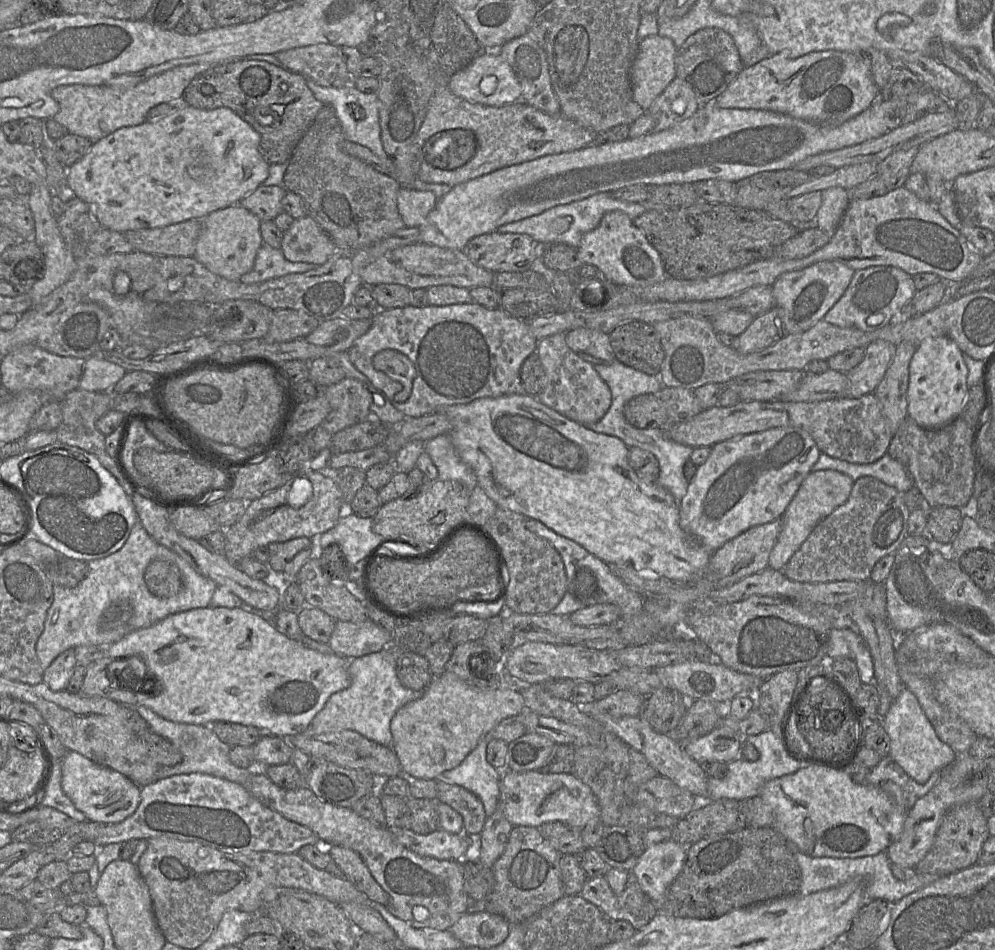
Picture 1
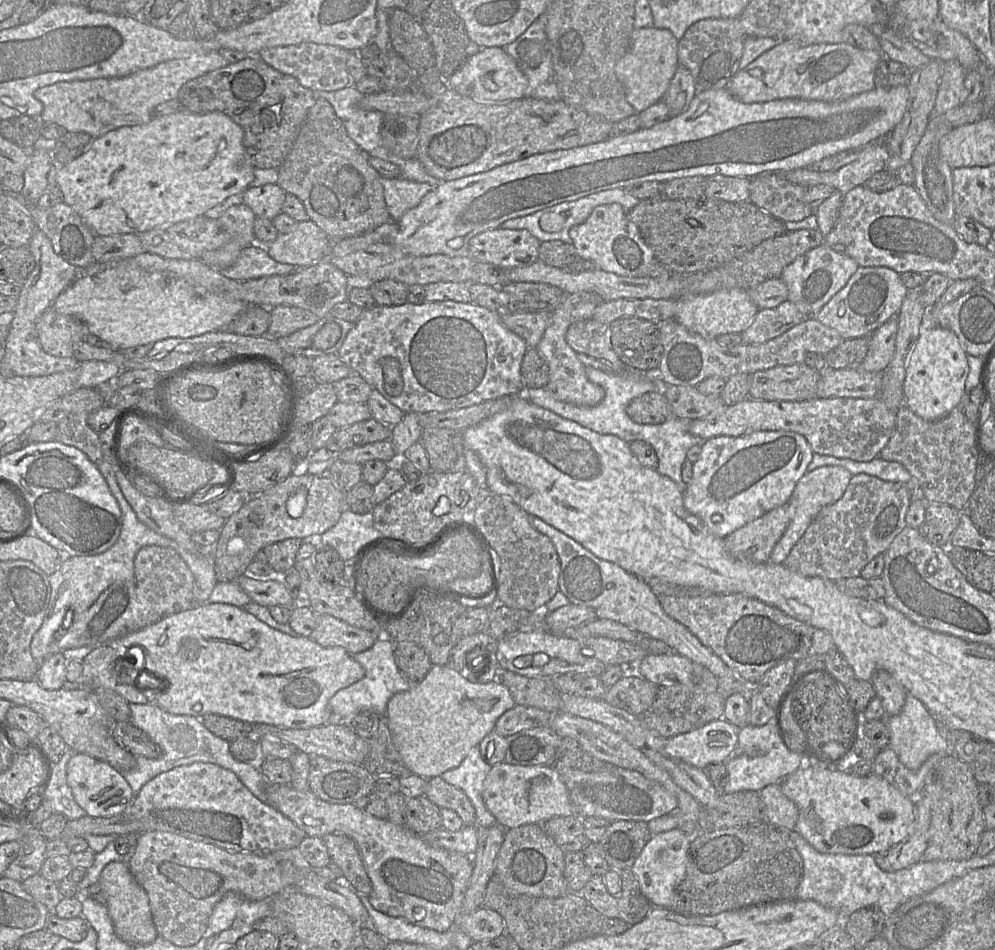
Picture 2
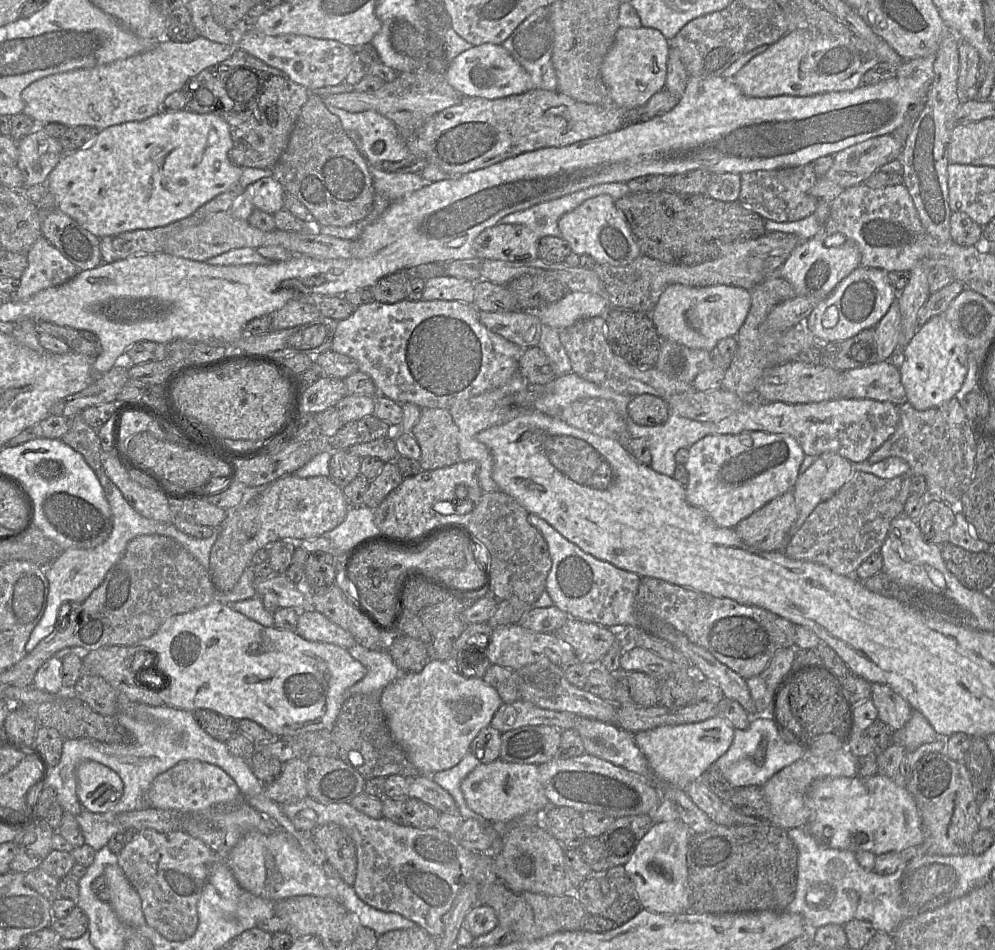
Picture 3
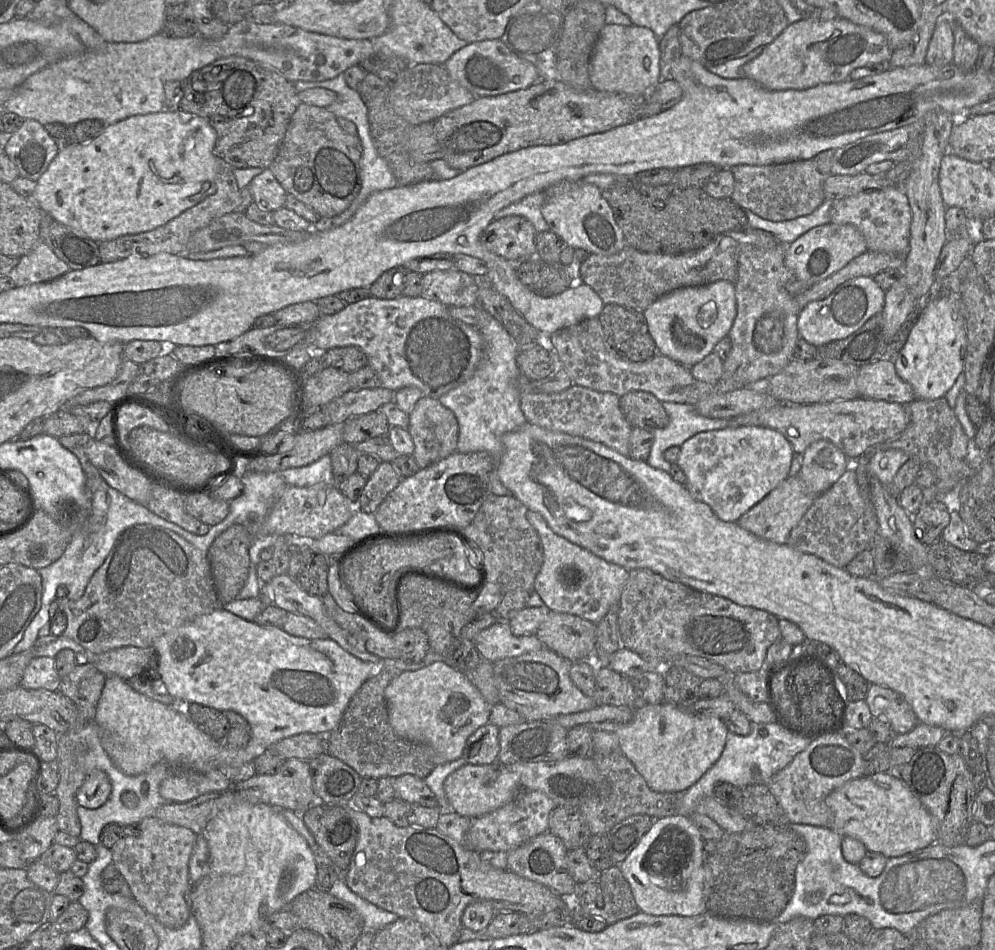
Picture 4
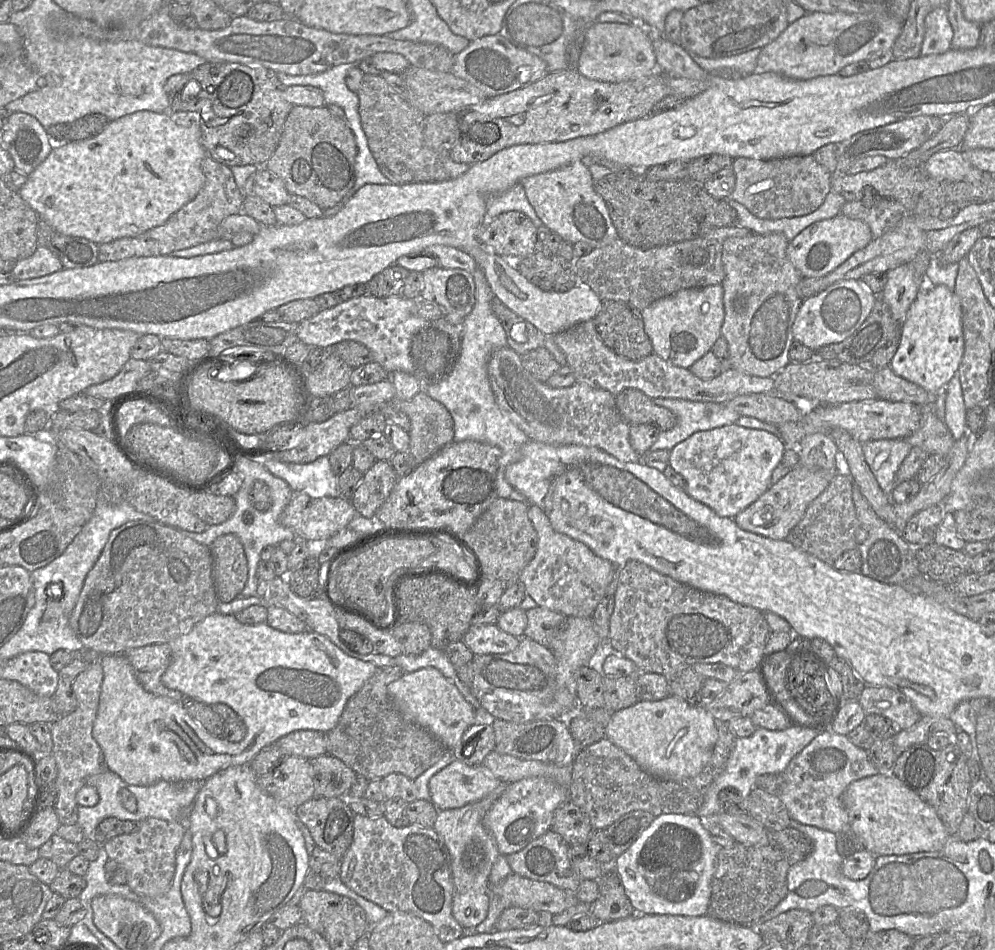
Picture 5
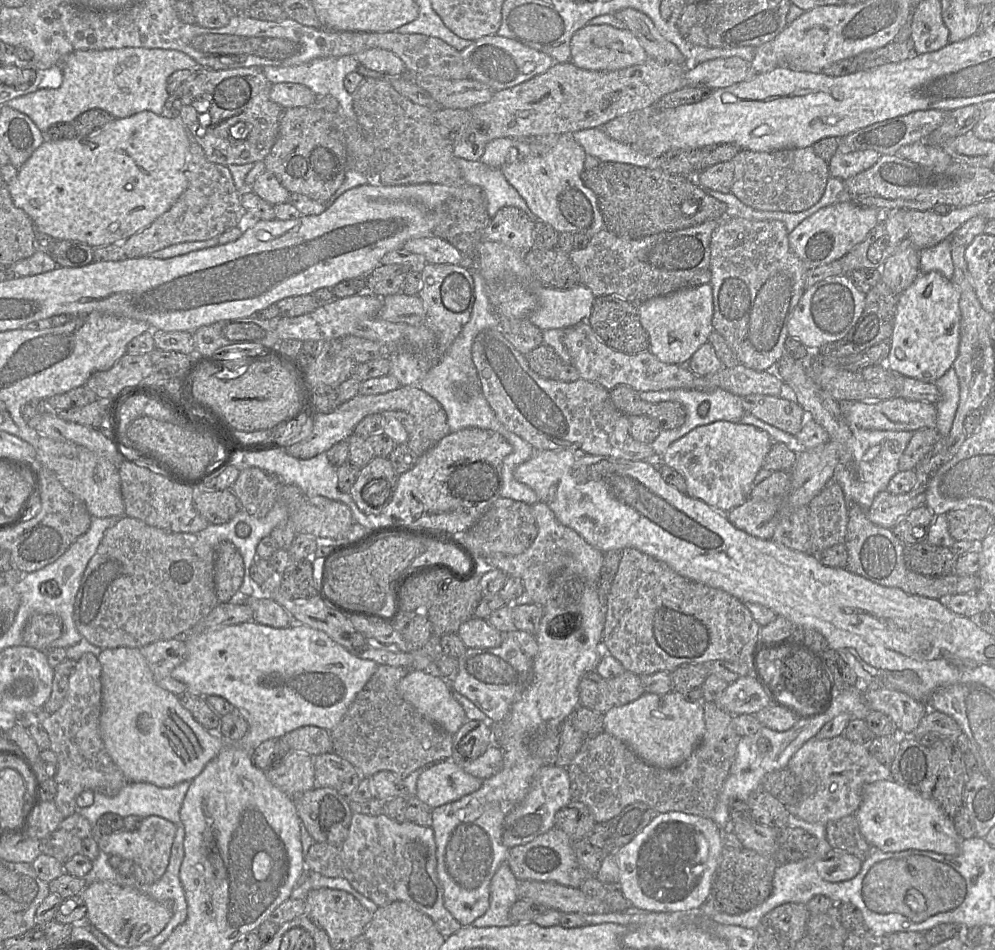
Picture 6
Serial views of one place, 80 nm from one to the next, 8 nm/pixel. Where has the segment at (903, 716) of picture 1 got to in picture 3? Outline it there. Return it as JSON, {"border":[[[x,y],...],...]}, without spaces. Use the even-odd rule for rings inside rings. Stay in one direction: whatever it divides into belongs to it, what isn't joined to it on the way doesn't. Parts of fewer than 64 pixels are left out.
{"border":[[[913,710],[904,727],[893,732],[892,743],[903,747],[908,752],[912,752],[923,744],[935,741],[938,737],[939,735],[925,716],[919,711]]]}

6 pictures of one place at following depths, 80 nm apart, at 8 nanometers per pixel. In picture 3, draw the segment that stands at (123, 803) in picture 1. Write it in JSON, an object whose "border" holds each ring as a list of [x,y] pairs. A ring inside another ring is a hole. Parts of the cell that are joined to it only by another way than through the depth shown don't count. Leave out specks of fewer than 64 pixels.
{"border":[[[84,761],[76,768],[77,796],[82,807],[92,813],[106,813],[123,795],[120,776],[109,767]]]}

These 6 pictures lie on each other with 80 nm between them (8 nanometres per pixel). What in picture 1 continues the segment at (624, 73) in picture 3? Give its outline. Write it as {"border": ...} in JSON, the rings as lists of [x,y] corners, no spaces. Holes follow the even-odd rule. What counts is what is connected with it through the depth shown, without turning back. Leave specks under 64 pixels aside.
{"border":[[[659,34],[640,41],[630,77],[633,99],[644,111],[676,77],[676,53],[674,42]]]}

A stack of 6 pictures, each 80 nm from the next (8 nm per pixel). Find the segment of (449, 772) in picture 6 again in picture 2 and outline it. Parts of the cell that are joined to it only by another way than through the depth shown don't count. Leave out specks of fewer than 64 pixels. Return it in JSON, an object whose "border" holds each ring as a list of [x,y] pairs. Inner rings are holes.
{"border":[[[506,762],[493,765],[483,783],[482,798],[504,829],[538,824],[555,816],[578,815],[560,773],[548,765],[520,766]]]}

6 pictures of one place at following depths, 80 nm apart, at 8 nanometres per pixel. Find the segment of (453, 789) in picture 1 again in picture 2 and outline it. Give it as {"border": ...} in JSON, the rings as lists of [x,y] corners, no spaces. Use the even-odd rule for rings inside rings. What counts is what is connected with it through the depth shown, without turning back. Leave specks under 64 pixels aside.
{"border":[[[440,777],[427,780],[425,797],[439,809],[447,808],[454,811],[461,818],[464,826],[475,825],[475,808],[462,790],[448,784]]]}

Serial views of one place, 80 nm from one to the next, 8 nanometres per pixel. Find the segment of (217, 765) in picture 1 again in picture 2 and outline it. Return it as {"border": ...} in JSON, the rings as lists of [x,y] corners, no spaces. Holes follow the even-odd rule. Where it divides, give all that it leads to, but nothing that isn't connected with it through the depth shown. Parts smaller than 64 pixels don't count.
{"border":[[[128,703],[128,705],[131,710],[130,723],[145,732],[162,751],[161,756],[156,759],[135,756],[135,767],[128,771],[120,771],[130,785],[135,797],[141,788],[157,775],[178,766],[203,762],[216,764],[230,770],[256,798],[266,802],[268,782],[259,770],[257,763],[237,760],[230,752],[230,742],[211,733],[200,719],[189,715],[171,714],[158,706],[149,704]]]}

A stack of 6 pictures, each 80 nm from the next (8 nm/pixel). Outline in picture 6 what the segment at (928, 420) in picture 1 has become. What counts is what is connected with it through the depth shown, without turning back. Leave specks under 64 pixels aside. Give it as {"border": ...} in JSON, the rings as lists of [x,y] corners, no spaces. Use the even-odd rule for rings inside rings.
{"border":[[[936,271],[921,272],[915,281],[898,295],[893,333],[890,337],[891,349],[884,365],[903,376],[935,383],[956,360],[960,345],[960,293],[951,280]]]}

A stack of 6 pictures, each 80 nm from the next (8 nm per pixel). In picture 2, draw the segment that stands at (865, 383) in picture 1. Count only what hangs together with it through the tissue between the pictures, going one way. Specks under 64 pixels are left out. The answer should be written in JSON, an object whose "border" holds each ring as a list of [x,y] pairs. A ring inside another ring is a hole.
{"border":[[[898,315],[878,327],[869,339],[869,349],[860,369],[867,372],[883,372],[892,360],[896,348]]]}

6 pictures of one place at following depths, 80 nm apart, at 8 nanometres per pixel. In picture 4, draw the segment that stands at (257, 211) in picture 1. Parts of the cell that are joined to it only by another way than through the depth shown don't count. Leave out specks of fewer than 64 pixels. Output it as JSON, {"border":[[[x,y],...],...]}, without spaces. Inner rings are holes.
{"border":[[[268,168],[255,176],[248,187],[261,209],[274,212],[285,207],[287,193]]]}

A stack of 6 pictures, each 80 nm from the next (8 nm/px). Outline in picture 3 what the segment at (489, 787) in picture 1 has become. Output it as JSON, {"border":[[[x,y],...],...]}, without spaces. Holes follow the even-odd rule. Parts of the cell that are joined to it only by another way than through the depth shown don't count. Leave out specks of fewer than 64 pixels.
{"border":[[[468,752],[454,767],[437,772],[430,777],[452,795],[458,806],[459,816],[463,818],[463,820],[474,818],[485,826],[490,827],[492,823],[468,808],[461,791],[462,781],[479,764],[481,764],[479,760],[471,752]]]}

